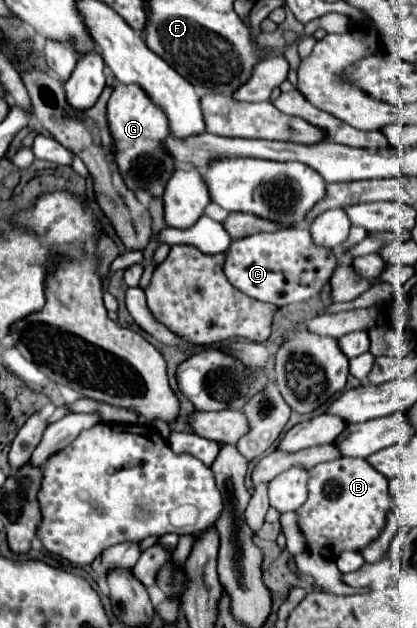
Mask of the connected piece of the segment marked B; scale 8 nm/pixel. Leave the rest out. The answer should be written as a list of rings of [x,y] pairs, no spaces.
[[[337,458],[317,464],[311,470],[309,498],[297,510],[301,530],[309,540],[309,550],[327,560],[335,560],[343,550],[361,550],[379,536],[391,504],[389,480],[377,474],[363,458]]]

